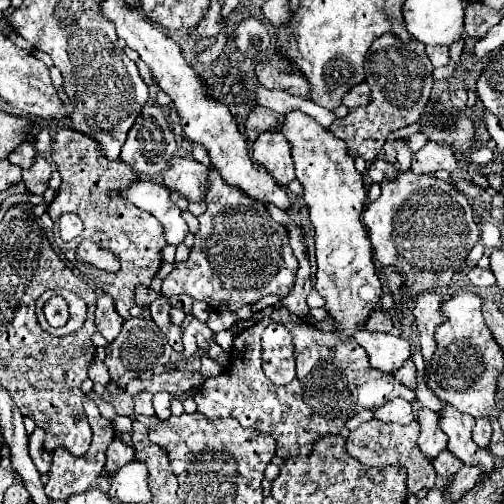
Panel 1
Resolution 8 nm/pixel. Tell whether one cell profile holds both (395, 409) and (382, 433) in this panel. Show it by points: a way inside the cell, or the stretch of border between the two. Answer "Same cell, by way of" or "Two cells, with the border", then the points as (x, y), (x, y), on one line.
Two cells, with the border (373, 417), (376, 420), (385, 423), (394, 423), (400, 425), (410, 425), (415, 419)

